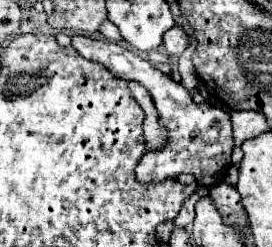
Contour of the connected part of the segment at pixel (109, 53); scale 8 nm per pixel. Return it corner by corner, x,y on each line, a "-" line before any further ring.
73,35
71,45
85,59
105,65
117,77
127,79
127,81
129,79
137,81
153,97
153,103
159,111
159,123
167,131
167,141
161,149
145,151
145,155
139,159
135,167
137,181
149,185
149,183
161,183
167,177
177,179
181,173
189,173
203,187
213,187
213,185
223,183
227,169
231,167
231,151
233,151
231,119
223,109
207,105
207,103
195,103
193,93
181,81
173,81
171,77
161,73
157,67
153,67
147,59
143,59
141,55
129,49
123,49
123,45
119,43

